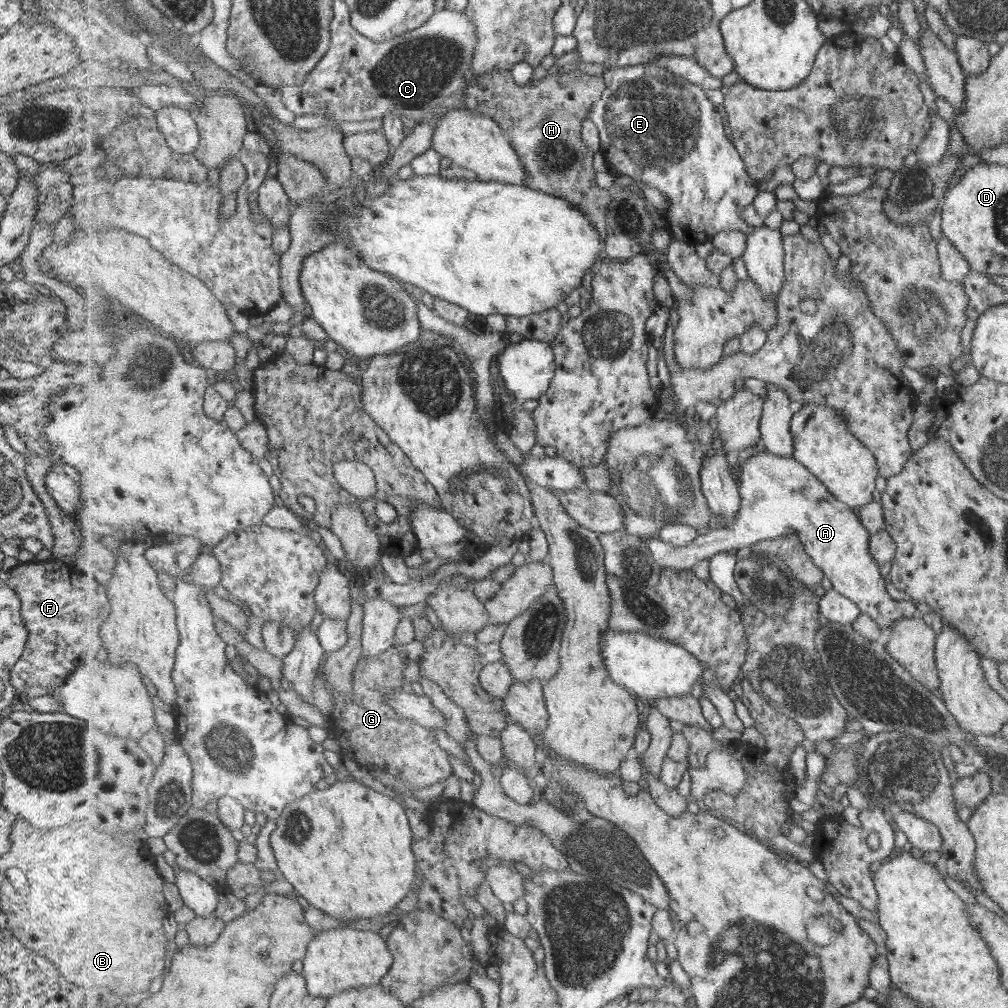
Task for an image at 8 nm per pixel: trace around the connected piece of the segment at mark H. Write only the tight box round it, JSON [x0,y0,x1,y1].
[467,69,611,241]

